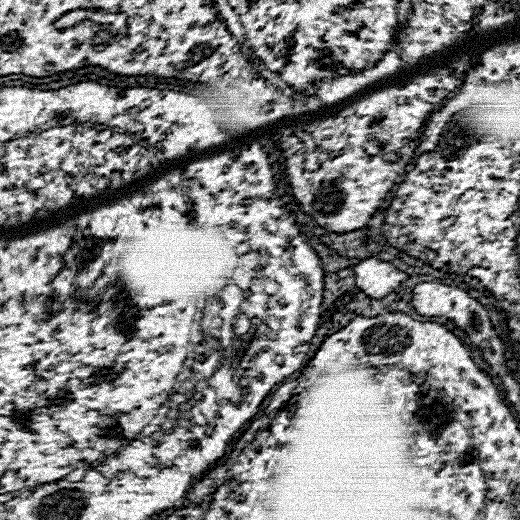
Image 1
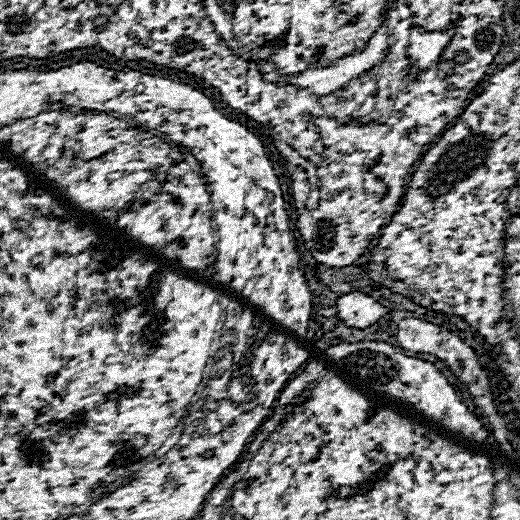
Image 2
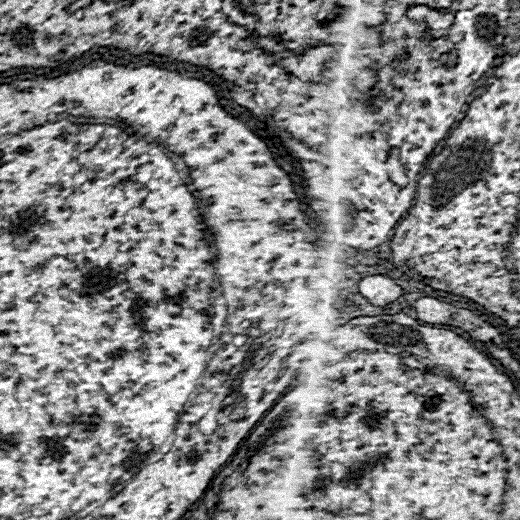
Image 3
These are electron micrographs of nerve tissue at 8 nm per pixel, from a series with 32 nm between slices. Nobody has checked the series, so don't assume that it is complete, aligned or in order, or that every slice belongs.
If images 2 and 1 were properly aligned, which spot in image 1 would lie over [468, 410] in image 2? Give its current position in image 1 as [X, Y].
[483, 369]

